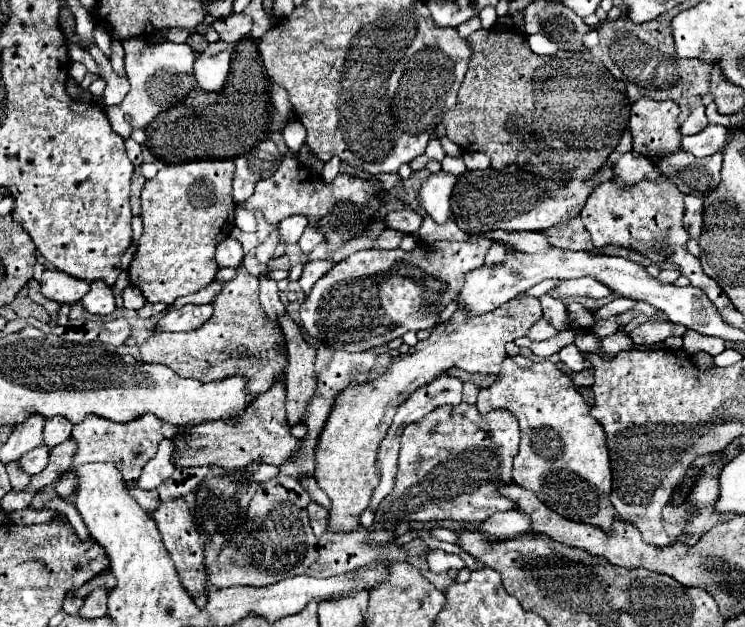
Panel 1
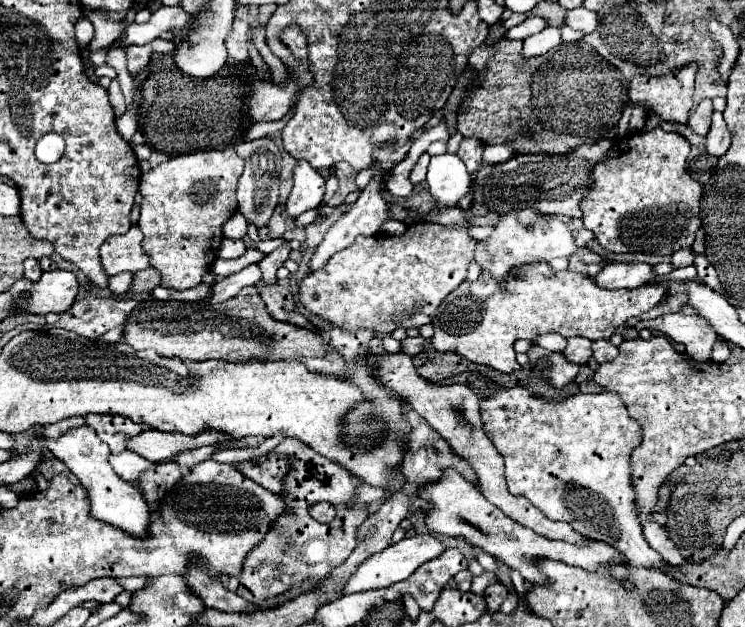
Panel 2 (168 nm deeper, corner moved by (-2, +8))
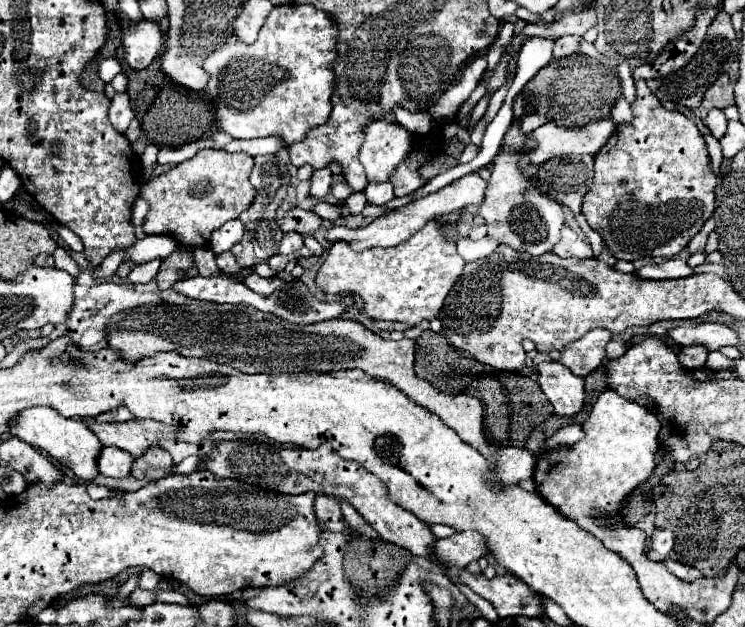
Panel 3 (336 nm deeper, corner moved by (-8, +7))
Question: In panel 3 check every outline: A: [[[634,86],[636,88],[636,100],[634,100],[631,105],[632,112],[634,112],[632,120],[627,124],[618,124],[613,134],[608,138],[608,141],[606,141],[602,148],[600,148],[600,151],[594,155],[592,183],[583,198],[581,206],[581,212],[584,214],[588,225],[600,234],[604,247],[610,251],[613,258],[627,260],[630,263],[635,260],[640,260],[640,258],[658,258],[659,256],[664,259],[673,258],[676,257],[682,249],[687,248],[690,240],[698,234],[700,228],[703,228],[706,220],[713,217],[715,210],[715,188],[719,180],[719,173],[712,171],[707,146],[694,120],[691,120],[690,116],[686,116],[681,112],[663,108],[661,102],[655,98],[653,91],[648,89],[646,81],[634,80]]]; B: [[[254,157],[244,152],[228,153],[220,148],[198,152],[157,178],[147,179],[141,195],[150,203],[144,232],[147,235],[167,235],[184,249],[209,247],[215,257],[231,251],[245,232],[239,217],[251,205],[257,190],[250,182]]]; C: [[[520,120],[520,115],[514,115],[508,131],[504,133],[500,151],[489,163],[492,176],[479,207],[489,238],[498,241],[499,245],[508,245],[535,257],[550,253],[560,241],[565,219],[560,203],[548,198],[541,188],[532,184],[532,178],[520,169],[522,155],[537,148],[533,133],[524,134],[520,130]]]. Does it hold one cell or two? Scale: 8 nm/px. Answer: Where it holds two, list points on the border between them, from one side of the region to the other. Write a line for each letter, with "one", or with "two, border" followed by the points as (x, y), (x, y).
A: one
B: two, border (238, 219), (234, 218), (226, 221), (217, 229), (209, 238), (209, 246)
C: one

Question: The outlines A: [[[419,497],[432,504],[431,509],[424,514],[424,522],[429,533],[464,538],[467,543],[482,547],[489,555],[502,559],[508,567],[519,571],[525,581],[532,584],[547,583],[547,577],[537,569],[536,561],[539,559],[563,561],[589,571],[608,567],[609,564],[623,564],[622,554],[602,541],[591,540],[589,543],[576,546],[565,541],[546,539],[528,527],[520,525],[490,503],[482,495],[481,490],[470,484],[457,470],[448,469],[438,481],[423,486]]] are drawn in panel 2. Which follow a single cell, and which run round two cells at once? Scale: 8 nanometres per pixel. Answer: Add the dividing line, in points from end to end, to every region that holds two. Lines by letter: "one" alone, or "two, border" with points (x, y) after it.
A: one

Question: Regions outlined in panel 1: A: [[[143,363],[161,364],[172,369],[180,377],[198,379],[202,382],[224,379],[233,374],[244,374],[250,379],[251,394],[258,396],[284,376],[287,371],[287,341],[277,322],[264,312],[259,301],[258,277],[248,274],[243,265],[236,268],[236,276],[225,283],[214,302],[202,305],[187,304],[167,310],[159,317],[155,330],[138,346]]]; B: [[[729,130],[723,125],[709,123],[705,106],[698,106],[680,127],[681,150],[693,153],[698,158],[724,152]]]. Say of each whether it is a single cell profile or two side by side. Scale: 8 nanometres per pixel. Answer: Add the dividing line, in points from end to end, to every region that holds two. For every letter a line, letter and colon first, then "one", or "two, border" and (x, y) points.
A: two, border (211, 303), (213, 313), (196, 328), (186, 331), (154, 330)
B: two, border (709, 124), (694, 134), (682, 136)

